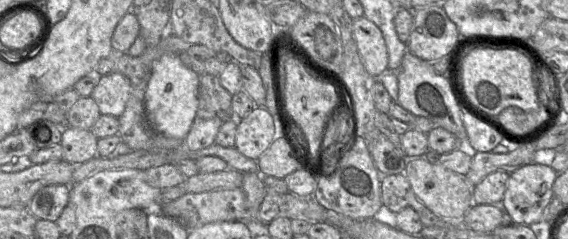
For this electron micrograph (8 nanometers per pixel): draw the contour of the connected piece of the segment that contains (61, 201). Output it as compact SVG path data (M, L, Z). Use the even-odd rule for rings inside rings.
M56 184L43 187L27 205L37 219L56 222L69 204L70 185Z

